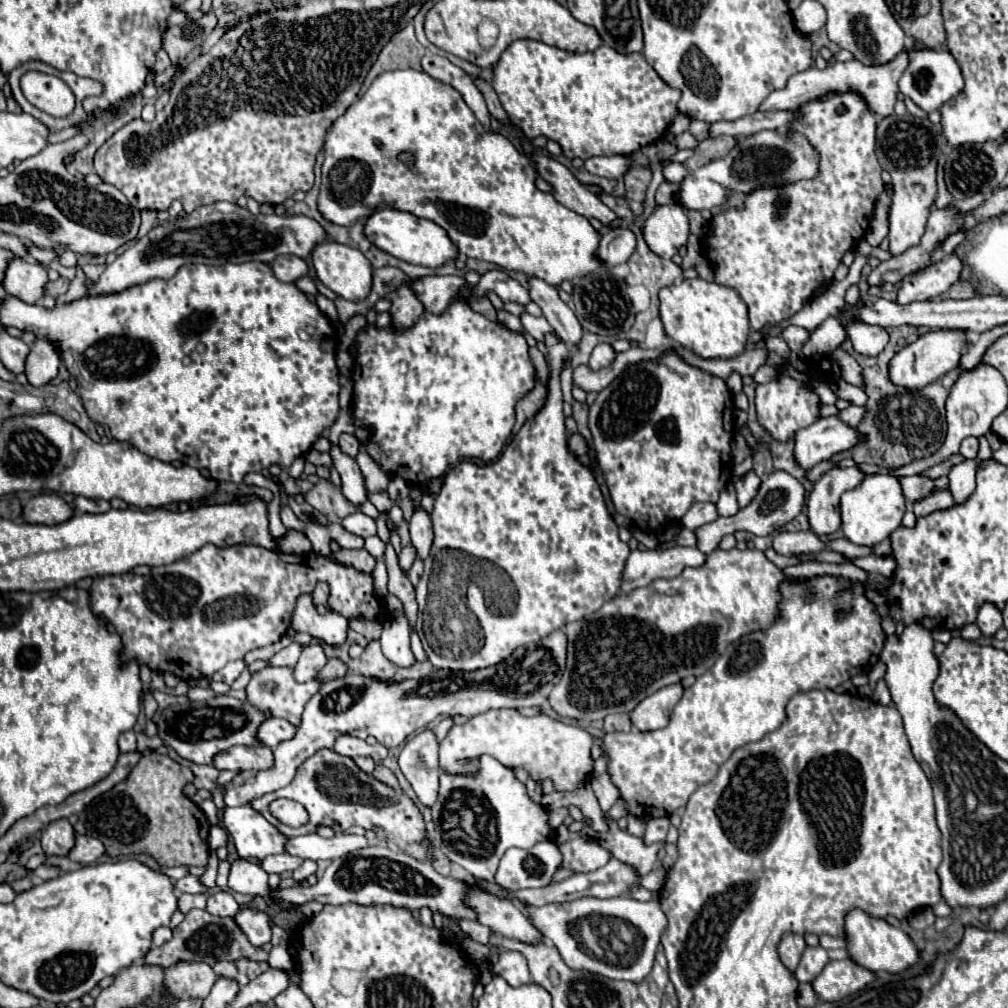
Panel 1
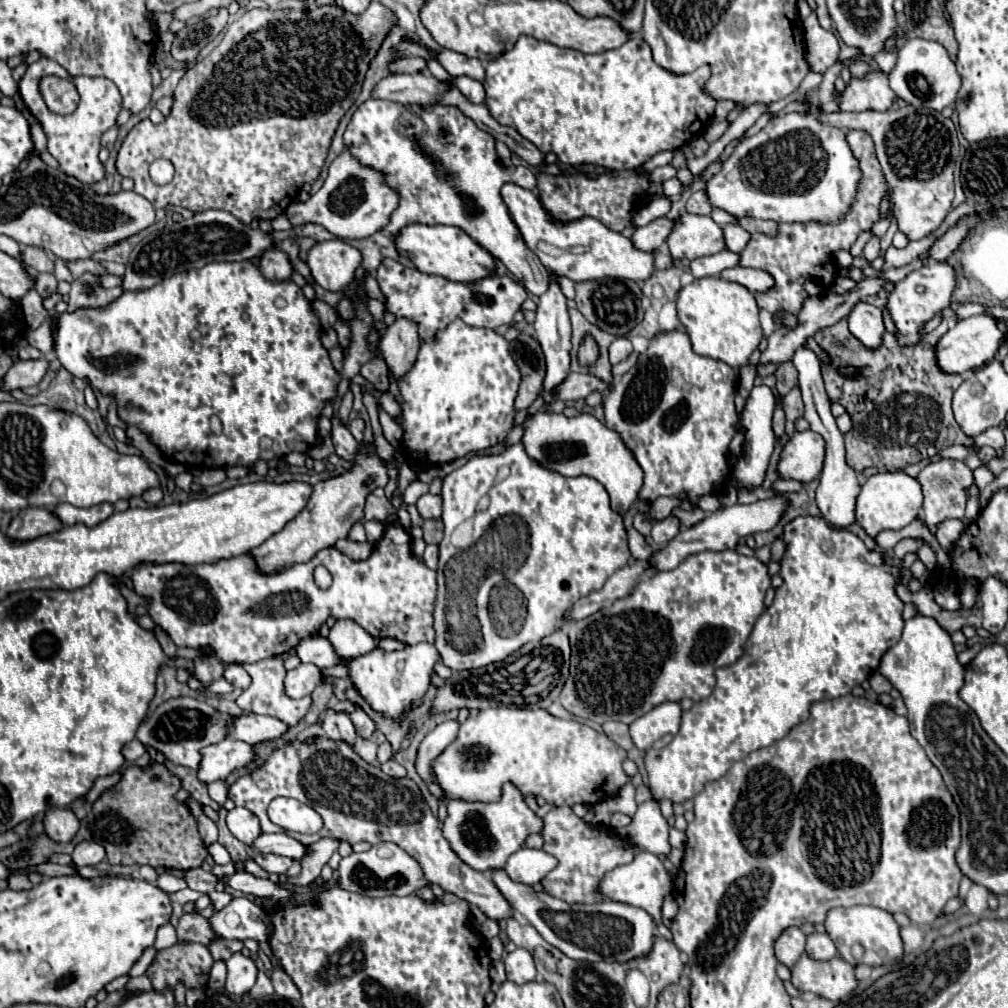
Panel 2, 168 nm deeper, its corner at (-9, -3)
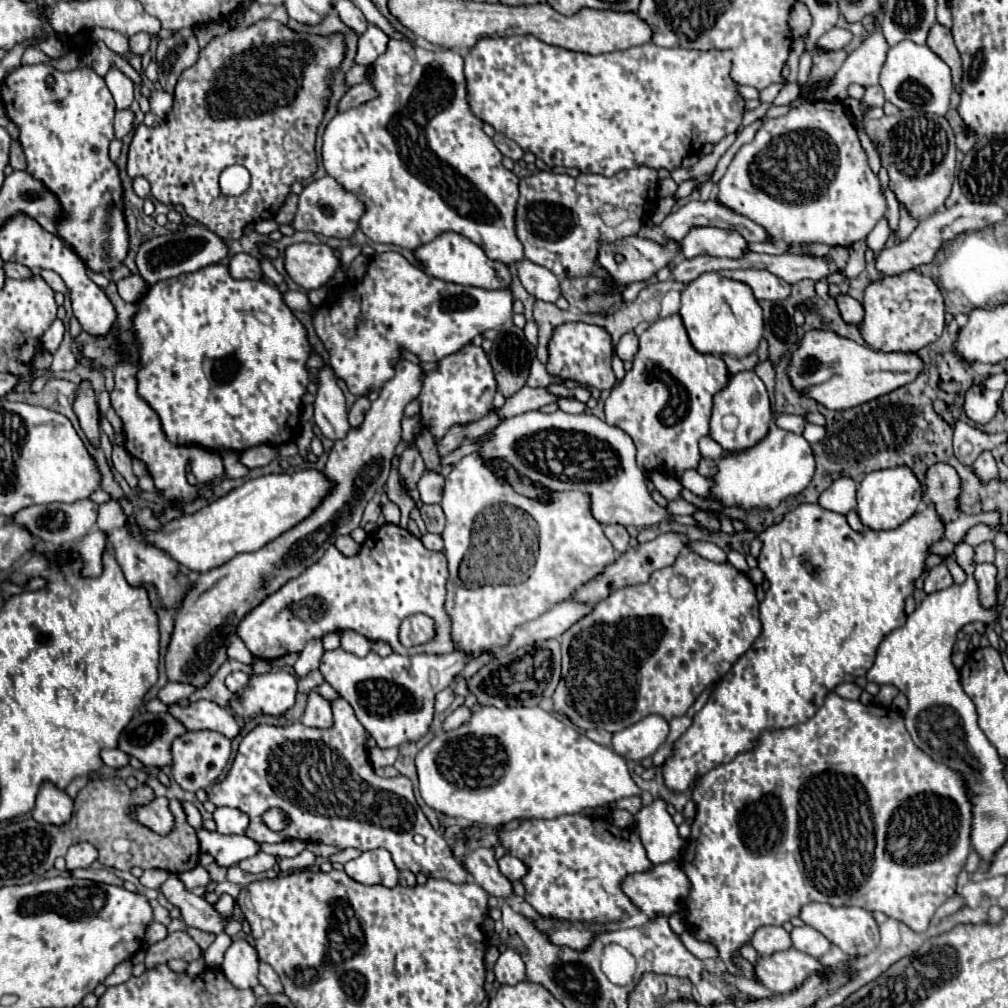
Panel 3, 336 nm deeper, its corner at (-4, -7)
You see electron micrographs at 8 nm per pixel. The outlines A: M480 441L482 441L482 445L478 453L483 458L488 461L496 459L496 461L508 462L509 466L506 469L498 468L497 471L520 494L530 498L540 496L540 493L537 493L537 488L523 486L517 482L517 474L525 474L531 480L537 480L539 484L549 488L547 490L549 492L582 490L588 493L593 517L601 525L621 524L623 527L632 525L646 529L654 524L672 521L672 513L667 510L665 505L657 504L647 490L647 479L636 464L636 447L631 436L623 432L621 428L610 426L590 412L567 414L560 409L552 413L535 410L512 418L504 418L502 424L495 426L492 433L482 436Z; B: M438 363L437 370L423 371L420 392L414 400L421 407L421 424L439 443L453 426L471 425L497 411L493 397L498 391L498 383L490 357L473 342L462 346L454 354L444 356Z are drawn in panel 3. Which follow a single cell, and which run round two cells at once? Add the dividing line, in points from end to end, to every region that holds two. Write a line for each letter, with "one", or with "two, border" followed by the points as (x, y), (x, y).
A: one
B: one

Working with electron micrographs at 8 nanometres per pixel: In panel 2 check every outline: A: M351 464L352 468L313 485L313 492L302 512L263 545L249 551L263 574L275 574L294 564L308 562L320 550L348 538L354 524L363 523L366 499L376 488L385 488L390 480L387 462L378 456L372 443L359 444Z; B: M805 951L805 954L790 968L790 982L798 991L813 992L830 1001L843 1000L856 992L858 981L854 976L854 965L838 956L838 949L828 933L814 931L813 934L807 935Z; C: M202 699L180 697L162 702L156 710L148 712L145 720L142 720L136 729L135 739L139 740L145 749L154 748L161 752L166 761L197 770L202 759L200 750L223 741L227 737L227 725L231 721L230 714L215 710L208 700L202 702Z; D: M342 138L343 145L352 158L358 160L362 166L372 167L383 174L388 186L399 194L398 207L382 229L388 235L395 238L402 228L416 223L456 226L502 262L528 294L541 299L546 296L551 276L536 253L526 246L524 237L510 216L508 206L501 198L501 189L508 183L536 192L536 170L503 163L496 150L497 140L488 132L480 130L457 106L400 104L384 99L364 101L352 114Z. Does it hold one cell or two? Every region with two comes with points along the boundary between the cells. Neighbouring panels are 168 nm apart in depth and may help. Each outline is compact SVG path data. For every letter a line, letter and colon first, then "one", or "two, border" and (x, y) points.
A: one
B: two, border (806, 951), (817, 960), (827, 960), (837, 956)
C: one
D: one

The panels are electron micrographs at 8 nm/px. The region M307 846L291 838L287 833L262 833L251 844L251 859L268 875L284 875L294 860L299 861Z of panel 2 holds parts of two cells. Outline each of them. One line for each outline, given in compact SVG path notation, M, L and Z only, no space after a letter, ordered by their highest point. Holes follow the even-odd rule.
M262 833L251 844L252 853L278 854L299 861L306 853L307 846L291 838L287 833Z
M252 853L251 859L264 869L268 875L278 874L284 875L290 866L292 866L293 860L284 856L279 856L278 854L258 854Z

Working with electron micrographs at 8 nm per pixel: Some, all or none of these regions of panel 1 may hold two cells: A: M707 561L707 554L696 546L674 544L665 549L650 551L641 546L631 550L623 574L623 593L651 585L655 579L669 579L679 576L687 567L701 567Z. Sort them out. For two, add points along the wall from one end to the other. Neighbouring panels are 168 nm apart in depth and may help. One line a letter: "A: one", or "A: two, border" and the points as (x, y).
A: one

